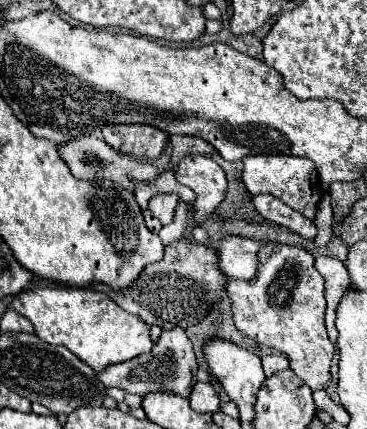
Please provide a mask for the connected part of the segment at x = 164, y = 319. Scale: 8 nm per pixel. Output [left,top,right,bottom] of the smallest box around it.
[90,240,228,330]

